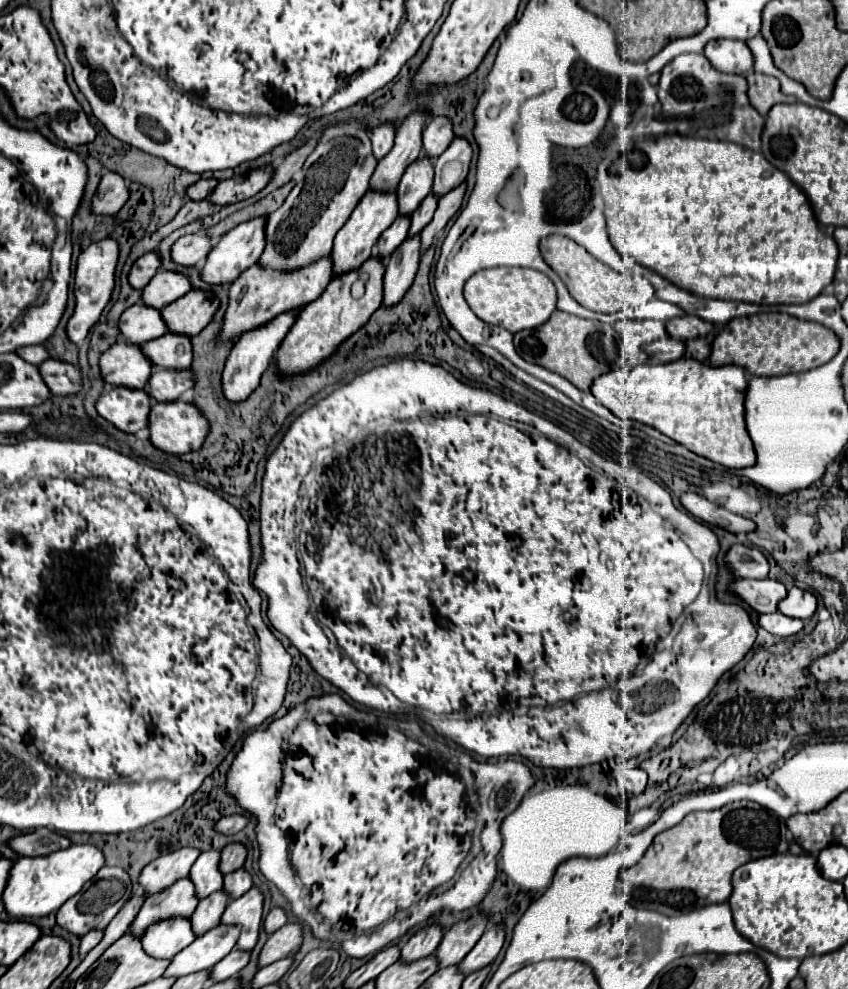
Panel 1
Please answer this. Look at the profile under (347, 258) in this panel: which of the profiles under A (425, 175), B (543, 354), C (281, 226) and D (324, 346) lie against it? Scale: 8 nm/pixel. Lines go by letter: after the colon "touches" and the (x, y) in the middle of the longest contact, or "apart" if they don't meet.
A: touches (396, 202)
B: apart
C: touches (347, 221)
D: touches (353, 267)

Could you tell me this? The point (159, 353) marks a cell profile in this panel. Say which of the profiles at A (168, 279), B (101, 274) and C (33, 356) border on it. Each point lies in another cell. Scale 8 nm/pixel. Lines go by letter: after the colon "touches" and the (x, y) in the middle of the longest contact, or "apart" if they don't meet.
A: apart
B: apart
C: apart

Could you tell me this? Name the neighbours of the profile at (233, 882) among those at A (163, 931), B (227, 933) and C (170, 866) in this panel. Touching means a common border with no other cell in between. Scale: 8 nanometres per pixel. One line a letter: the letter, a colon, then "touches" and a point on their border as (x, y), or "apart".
A: apart
B: apart
C: apart

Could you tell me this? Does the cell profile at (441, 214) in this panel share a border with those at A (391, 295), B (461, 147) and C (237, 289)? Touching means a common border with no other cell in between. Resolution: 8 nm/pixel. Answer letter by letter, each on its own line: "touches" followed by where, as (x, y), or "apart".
A: touches (420, 243)
B: touches (451, 189)
C: apart

